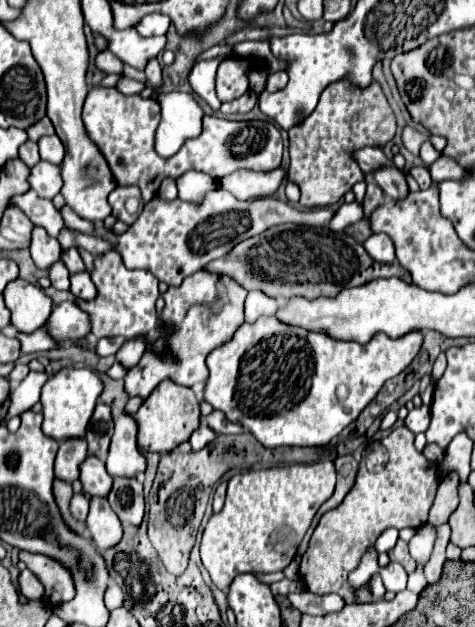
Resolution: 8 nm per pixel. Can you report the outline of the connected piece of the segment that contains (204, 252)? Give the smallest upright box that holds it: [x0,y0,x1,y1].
[62,188,334,286]

